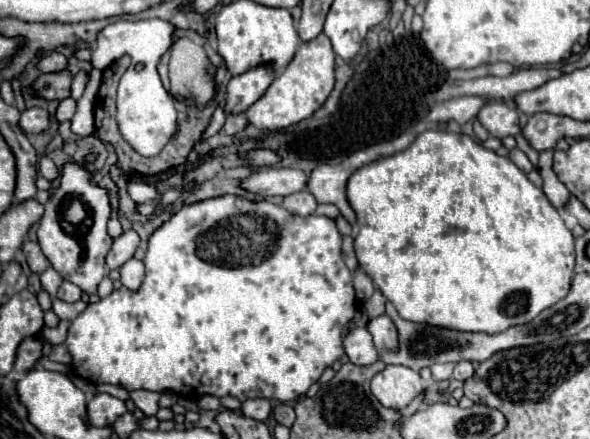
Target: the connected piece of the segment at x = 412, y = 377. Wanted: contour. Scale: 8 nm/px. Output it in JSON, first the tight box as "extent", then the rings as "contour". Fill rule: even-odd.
{"extent":[372,365,424,409],"contour":[[[386,365],[386,369],[376,373],[374,379],[372,379],[372,393],[374,393],[374,397],[384,407],[392,407],[392,409],[404,409],[422,389],[424,389],[422,377],[416,371],[412,371],[412,369],[404,367],[404,365]]]}

